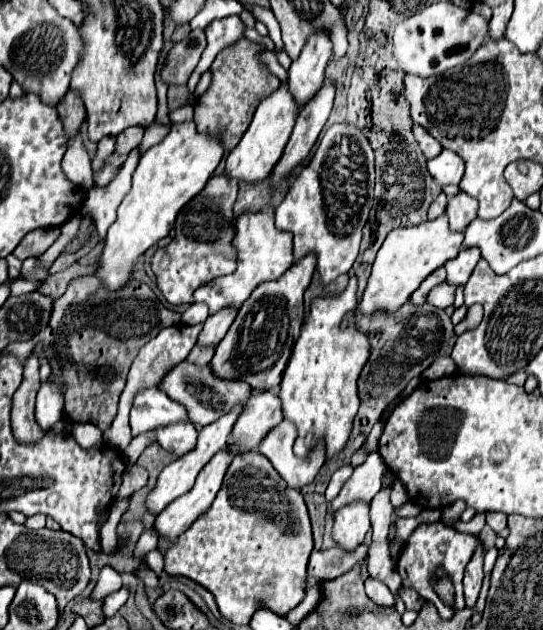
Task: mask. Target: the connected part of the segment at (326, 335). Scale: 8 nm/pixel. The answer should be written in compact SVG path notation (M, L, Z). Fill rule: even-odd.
M351 276L343 294L333 298L315 298L311 302L309 322L301 328L301 336L293 346L293 354L287 362L279 400L283 418L297 426L295 454L307 456L317 442L325 442L327 458L333 458L347 444L353 430L353 418L359 410L357 378L369 358L369 342L363 332L351 322L347 330L341 330L341 318L353 314L357 306L357 278Z

